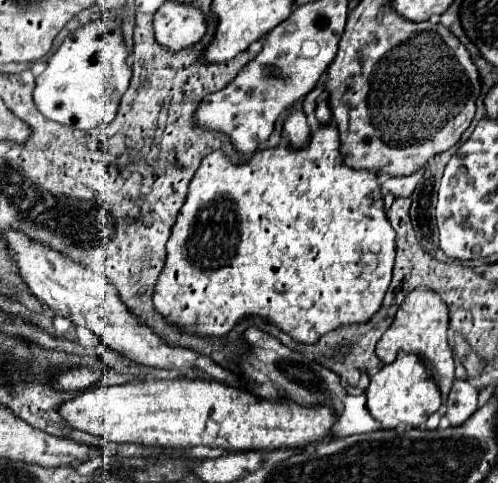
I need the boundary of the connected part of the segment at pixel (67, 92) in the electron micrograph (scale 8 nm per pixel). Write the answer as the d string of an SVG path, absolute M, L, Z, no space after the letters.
M104 13L100 21L88 23L70 33L60 49L48 59L46 71L36 77L34 105L44 117L56 123L90 131L102 123L112 123L130 77L132 67L122 43L120 19L112 19L110 13Z

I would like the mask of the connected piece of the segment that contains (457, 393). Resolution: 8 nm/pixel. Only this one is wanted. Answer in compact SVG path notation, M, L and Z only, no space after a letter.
M456 379L446 401L446 417L452 427L462 425L478 409L478 389L464 379Z

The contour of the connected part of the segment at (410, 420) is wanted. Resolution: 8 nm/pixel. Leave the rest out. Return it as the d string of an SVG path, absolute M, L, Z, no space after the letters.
M398 355L394 363L384 365L374 377L370 377L366 389L366 407L370 415L382 423L382 429L394 429L398 425L420 427L440 405L440 389L416 355Z

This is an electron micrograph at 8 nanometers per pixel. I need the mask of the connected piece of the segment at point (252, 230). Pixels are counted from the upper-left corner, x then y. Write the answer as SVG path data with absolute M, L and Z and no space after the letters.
M330 123L326 127L318 127L312 133L310 145L306 149L290 149L290 147L274 147L274 149L264 149L252 155L242 165L234 165L222 151L214 151L206 155L196 171L196 175L190 181L188 187L188 197L186 203L182 205L178 213L178 221L172 227L172 235L166 243L166 261L164 269L158 275L158 281L154 285L154 309L160 313L166 323L170 323L178 333L186 335L198 335L198 337L228 337L228 333L236 327L240 319L246 317L260 317L268 321L270 325L278 327L280 331L288 333L294 341L300 343L316 343L322 335L342 327L342 325L362 325L366 323L382 305L382 299L388 291L388 285L392 281L392 269L394 269L394 259L396 259L396 249L394 249L394 229L390 227L386 213L384 213L384 201L382 201L382 191L378 185L378 179L372 171L354 171L350 169L342 155L340 155L340 141L338 141L338 131Z

